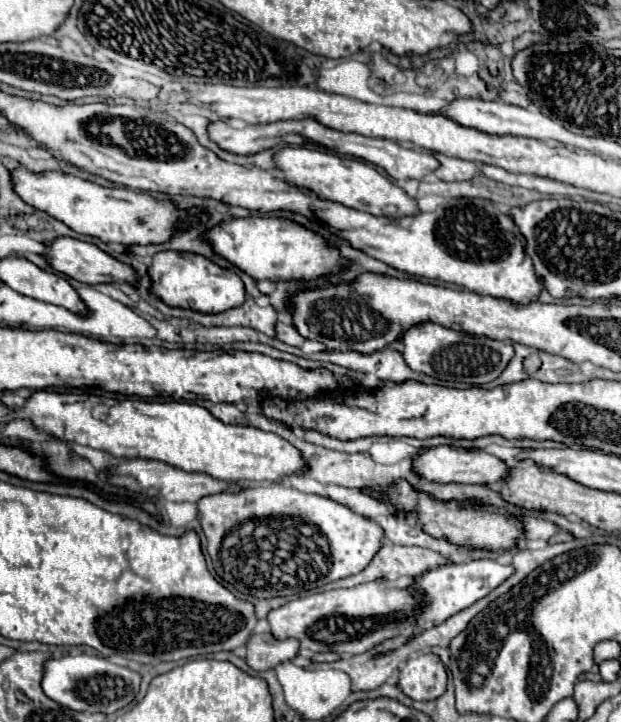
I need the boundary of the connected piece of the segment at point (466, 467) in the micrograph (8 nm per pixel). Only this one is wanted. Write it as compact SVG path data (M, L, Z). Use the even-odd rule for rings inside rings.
M432 447L414 459L414 471L436 483L480 483L480 485L500 485L508 479L508 465L498 457L482 449L456 449L456 447Z

